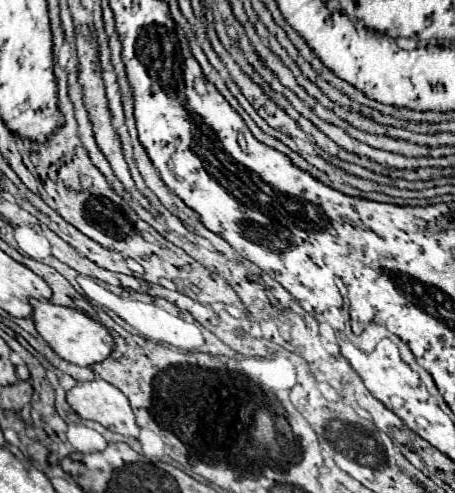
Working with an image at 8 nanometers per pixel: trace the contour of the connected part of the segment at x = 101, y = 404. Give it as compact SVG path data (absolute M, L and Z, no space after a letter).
M105 380L79 382L67 392L69 406L85 420L93 420L111 432L137 438L139 428L127 396Z

